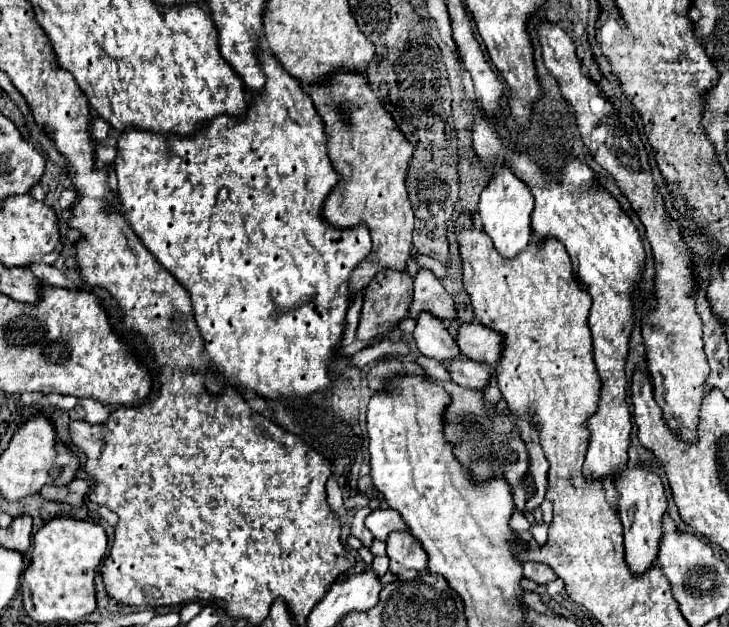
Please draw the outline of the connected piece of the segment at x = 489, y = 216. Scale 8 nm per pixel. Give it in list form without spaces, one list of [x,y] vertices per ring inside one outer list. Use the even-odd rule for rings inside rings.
[[[506,165],[500,167],[498,173],[492,175],[488,187],[480,193],[478,215],[484,225],[484,233],[492,239],[496,251],[512,259],[520,251],[524,251],[530,243],[530,213],[534,209],[534,197],[524,181],[520,181]]]

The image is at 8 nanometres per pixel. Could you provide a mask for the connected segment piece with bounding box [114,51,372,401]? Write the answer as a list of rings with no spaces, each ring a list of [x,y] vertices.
[[[260,51],[260,59],[264,59],[264,73],[268,73],[268,89],[264,89],[264,97],[250,97],[248,117],[244,121],[232,121],[232,117],[218,117],[210,121],[208,127],[198,131],[192,137],[160,137],[160,133],[140,133],[138,129],[128,129],[118,137],[118,155],[114,161],[116,177],[118,177],[118,199],[124,205],[124,215],[128,217],[134,233],[142,239],[142,243],[150,249],[150,253],[166,267],[178,283],[188,289],[194,319],[204,339],[204,349],[214,363],[206,373],[206,391],[222,393],[224,387],[248,387],[256,395],[272,401],[290,399],[290,397],[308,397],[312,393],[328,393],[334,385],[334,371],[330,369],[332,361],[340,351],[342,335],[346,329],[346,311],[350,305],[350,275],[352,271],[370,255],[372,241],[368,227],[356,225],[348,229],[338,229],[330,225],[324,215],[324,201],[328,193],[340,181],[330,157],[328,157],[328,135],[322,117],[308,93],[300,87],[298,79],[288,75],[284,67],[266,51]]]

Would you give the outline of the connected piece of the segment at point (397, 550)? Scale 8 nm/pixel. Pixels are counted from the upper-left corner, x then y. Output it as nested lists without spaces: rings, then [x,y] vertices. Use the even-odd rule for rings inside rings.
[[[394,531],[386,539],[388,545],[388,557],[390,557],[390,573],[400,575],[408,569],[426,569],[426,553],[422,545],[408,533]]]

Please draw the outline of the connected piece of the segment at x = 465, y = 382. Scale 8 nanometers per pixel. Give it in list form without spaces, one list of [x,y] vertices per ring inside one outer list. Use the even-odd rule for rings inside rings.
[[[466,357],[450,359],[446,369],[454,383],[458,383],[462,387],[472,387],[472,389],[484,389],[484,385],[488,385],[488,377],[494,375],[494,367],[476,363]]]

